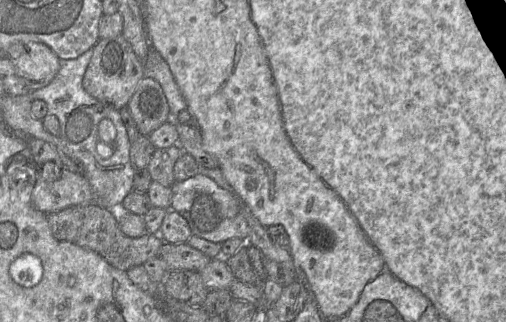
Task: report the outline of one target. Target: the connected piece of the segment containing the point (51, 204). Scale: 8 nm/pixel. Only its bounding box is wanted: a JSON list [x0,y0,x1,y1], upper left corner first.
[31,168,93,214]

